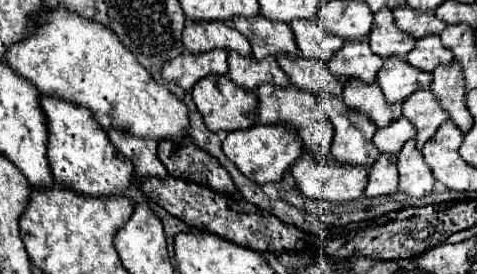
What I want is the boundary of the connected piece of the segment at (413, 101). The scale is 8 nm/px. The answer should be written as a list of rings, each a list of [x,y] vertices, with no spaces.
[[[425,89],[413,93],[409,99],[403,101],[403,117],[415,125],[417,149],[423,149],[425,141],[429,141],[437,133],[437,129],[449,115],[439,107],[435,95]]]

